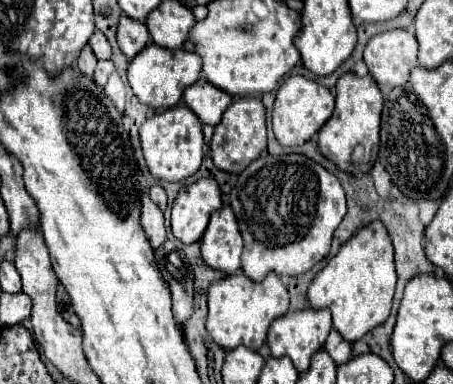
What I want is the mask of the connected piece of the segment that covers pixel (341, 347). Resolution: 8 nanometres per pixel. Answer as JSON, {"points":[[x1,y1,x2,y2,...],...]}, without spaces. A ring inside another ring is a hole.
{"points":[[331,329,329,337,327,337,327,341,325,341,325,351,329,351,329,355,333,357,333,361,335,361,337,365,341,365,341,363,345,363,345,361,351,357,351,343,345,341,345,339,339,335,339,331]]}

